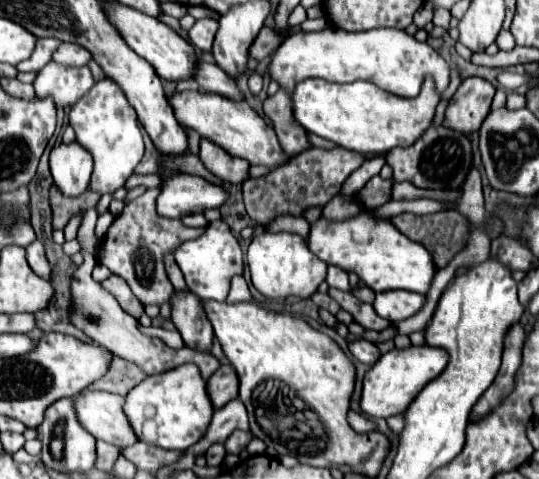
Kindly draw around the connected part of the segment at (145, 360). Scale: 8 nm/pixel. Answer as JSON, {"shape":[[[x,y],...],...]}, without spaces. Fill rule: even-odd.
{"shape":[[[85,254],[85,262],[77,268],[77,272],[75,272],[73,280],[71,280],[71,292],[73,292],[71,322],[79,330],[83,330],[93,342],[101,344],[103,348],[107,348],[109,352],[113,352],[113,354],[117,354],[121,358],[127,358],[127,360],[139,364],[147,374],[161,374],[161,372],[167,372],[167,370],[177,368],[181,364],[193,362],[193,364],[199,366],[203,378],[209,380],[209,376],[219,368],[219,360],[213,354],[209,354],[209,352],[197,352],[197,350],[187,348],[187,346],[183,346],[181,350],[173,350],[163,340],[141,334],[139,328],[137,328],[135,318],[129,316],[117,304],[117,300],[107,290],[103,290],[99,282],[95,282],[91,278],[91,270],[93,270],[95,264],[97,264],[97,260],[93,256]]]}

